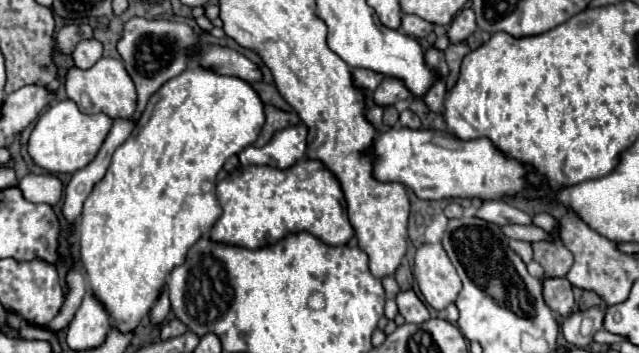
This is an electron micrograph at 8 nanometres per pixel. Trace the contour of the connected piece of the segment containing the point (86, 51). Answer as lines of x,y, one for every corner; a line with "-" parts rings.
81,40
73,52
73,60
75,60
75,66
81,68
81,70
87,70
91,68
103,54
103,46
101,42
97,40

